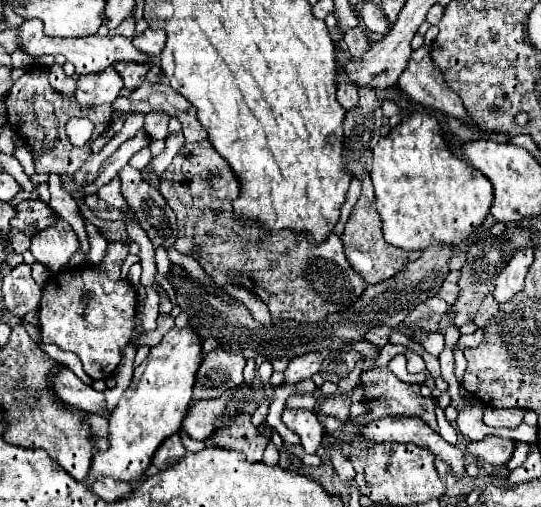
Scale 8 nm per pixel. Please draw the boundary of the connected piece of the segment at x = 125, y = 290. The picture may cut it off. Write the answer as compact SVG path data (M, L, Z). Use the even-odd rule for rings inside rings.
M112 242L108 244L104 260L96 268L84 266L78 270L64 270L62 274L52 274L42 288L38 312L42 340L74 352L92 380L102 380L114 374L122 360L122 350L134 332L136 290L130 282L120 278L120 266L126 256L128 246L122 242ZM82 294L90 294L88 304L82 302Z

